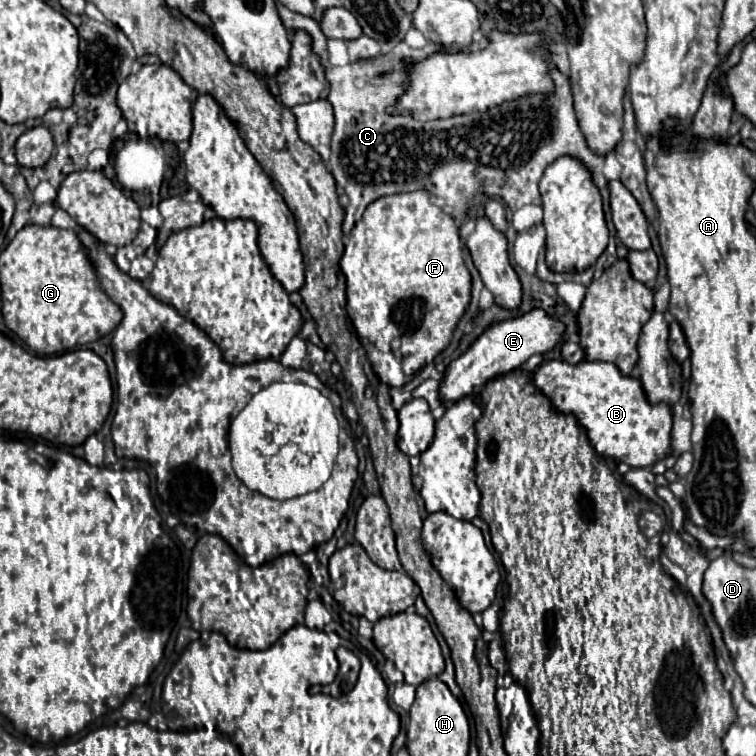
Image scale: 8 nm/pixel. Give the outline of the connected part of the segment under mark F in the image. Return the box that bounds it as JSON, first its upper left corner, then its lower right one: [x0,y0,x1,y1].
[341,191,471,387]

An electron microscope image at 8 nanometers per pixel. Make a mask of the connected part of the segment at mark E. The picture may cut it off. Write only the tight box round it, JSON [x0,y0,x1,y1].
[439,309,565,403]

